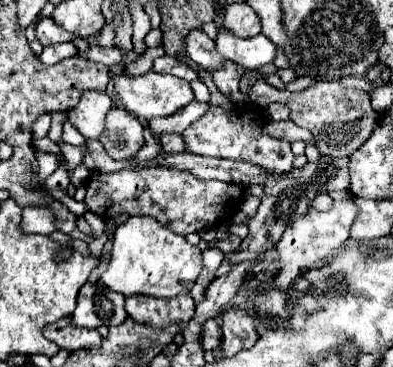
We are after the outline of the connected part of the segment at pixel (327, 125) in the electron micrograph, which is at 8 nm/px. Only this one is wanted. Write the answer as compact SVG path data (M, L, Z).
M257 79L251 87L249 99L257 105L263 105L263 109L271 103L285 103L291 111L291 121L313 133L321 155L335 159L349 157L355 149L359 149L373 133L377 123L377 113L371 109L369 93L361 89L347 89L339 81L315 81L311 87L299 93L289 93L287 89L275 89L263 79Z

